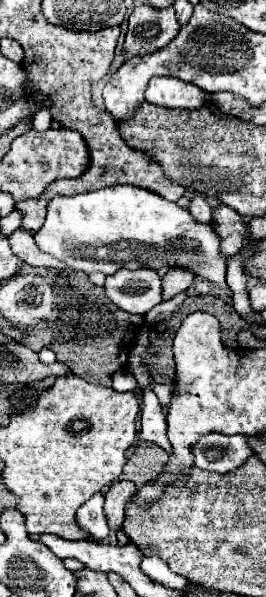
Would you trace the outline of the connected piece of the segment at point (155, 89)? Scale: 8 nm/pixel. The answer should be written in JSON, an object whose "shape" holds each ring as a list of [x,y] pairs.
{"shape":[[[158,76],[150,80],[145,91],[145,100],[164,108],[198,110],[208,100],[208,94],[190,82]]]}

